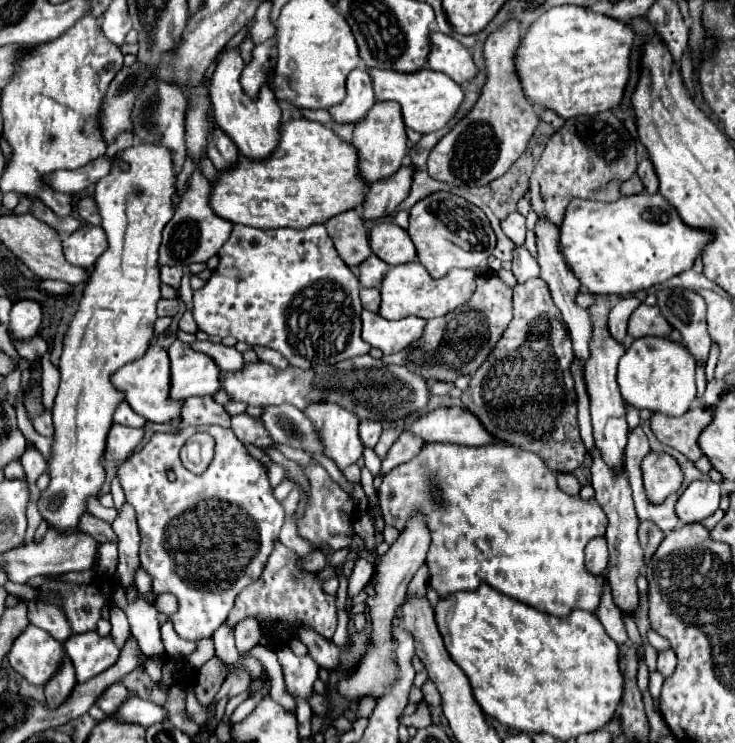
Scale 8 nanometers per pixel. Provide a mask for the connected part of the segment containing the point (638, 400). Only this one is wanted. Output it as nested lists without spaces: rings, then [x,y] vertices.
[[[644,336],[632,340],[618,364],[618,386],[622,398],[650,412],[660,412],[666,416],[682,416],[690,410],[696,398],[696,378],[694,378],[696,360],[686,348],[670,338]]]

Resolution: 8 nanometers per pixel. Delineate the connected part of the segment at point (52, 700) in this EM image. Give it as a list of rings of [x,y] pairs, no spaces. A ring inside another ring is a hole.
[[[66,658],[66,666],[62,666],[62,674],[58,674],[58,678],[50,682],[50,686],[44,686],[48,708],[58,708],[72,694],[74,686],[76,686],[74,668],[70,666],[70,660]]]

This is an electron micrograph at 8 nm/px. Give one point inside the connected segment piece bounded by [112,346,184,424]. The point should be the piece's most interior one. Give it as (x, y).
(146, 382)

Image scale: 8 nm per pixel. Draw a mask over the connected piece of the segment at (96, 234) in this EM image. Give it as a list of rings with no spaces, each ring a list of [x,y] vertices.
[[[84,224],[74,234],[66,236],[62,246],[64,246],[64,256],[70,264],[92,268],[98,256],[108,248],[108,240],[102,228]]]

